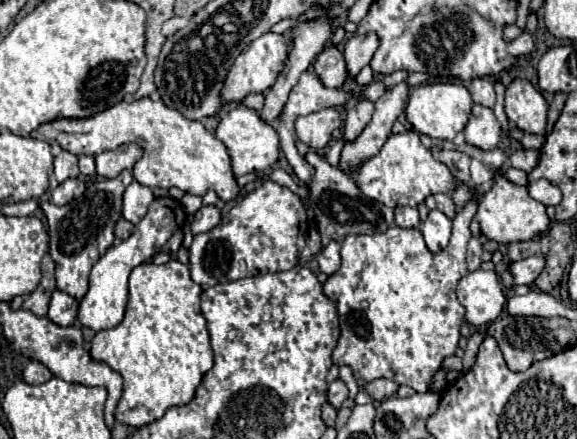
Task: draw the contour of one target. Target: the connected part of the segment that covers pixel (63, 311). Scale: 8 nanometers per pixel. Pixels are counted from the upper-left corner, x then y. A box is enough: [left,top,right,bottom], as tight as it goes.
[48,290,78,328]

